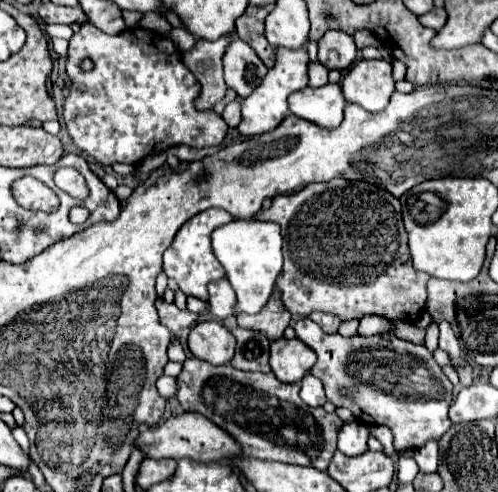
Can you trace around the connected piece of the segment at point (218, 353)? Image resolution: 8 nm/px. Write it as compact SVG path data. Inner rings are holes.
M200 320L188 336L190 352L210 364L230 362L234 356L234 346L234 336L216 320Z

